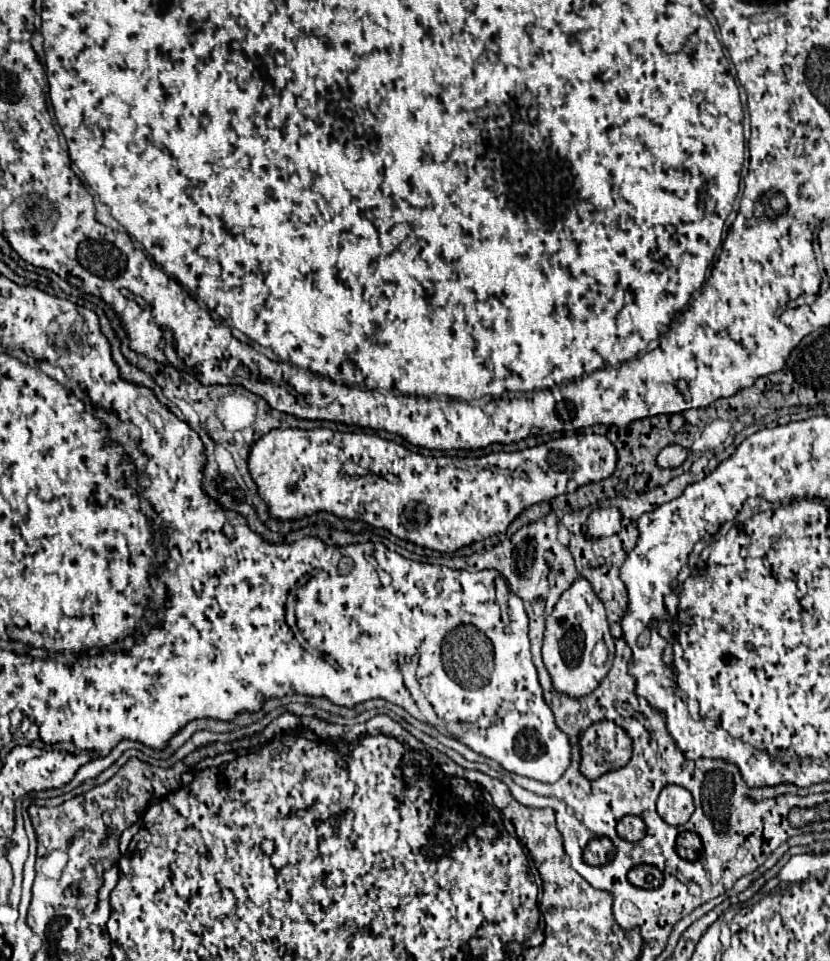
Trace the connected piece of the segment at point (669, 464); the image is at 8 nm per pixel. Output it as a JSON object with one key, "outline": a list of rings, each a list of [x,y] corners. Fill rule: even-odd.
{"outline":[[[670,444],[658,454],[658,466],[662,468],[678,468],[686,460],[688,452],[680,444]]]}

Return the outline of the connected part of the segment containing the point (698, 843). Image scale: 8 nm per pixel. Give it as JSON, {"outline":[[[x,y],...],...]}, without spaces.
{"outline":[[[680,832],[676,838],[676,852],[680,858],[694,862],[702,854],[702,840],[696,832]]]}

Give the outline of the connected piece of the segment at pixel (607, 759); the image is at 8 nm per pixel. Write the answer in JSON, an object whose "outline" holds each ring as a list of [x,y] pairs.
{"outline":[[[610,720],[594,722],[582,736],[582,764],[580,772],[594,780],[606,772],[618,770],[628,764],[632,756],[632,740],[624,728]]]}

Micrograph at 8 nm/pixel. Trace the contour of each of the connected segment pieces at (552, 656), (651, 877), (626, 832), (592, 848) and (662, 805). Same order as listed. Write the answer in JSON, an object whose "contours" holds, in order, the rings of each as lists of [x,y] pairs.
{"contours":[[[[578,576],[574,584],[560,596],[552,614],[546,618],[542,656],[558,692],[570,694],[572,698],[580,698],[582,694],[590,694],[600,684],[600,680],[610,670],[612,658],[608,658],[604,666],[596,666],[590,658],[596,642],[604,642],[608,646],[608,656],[614,656],[614,638],[610,634],[606,608],[592,590],[590,582]]],[[[638,866],[628,872],[628,880],[638,888],[648,888],[648,884],[652,884],[652,882],[654,882],[654,886],[658,886],[662,880],[662,874],[656,866],[654,868],[652,866]]],[[[624,816],[618,822],[618,836],[628,842],[640,842],[646,836],[646,824],[638,816]]],[[[602,836],[602,838],[592,838],[588,842],[582,858],[592,866],[602,866],[602,864],[610,862],[614,858],[614,854],[616,854],[616,848],[612,846],[612,842],[606,836]]],[[[668,784],[662,788],[658,796],[658,814],[664,822],[672,826],[680,826],[688,822],[688,818],[694,812],[694,802],[692,794],[676,784]]]]}

